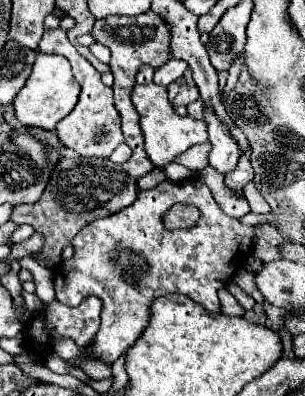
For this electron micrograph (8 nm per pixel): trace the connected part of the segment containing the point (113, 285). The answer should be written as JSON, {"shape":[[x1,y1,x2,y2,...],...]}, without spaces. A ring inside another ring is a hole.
{"shape":[[162,181,150,191,138,191,138,197,132,205,126,209,120,209,114,215,108,215,104,219,96,219,88,223,76,239,72,239,72,245,76,249,74,257,68,261,62,261,54,271,54,287,56,287,56,299,62,303,68,303,70,307,80,305,80,301,88,295,96,295,102,299,102,325,96,335,96,341,88,351,84,353,90,359,100,359,106,365,112,365,144,331,150,319,150,305,154,299,170,293,182,293,196,303,200,303,210,313,220,313,220,301,218,301,218,289,228,285,234,277,234,273,246,263,252,249,252,237,254,227,242,225,238,219,228,217,220,205,212,199,210,189,200,181],[174,203,188,203,196,205,202,213,198,223,190,229,176,229,166,231,162,225,164,213]]}

